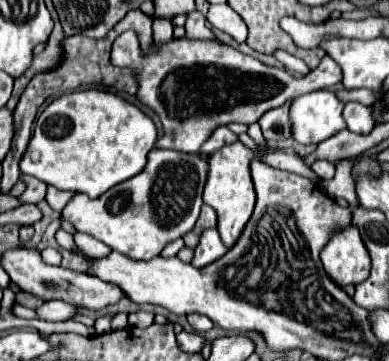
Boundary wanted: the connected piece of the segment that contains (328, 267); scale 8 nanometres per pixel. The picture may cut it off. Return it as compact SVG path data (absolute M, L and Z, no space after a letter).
M347 224L345 228L335 228L321 250L321 262L325 272L341 286L363 282L369 276L371 258L357 226Z

